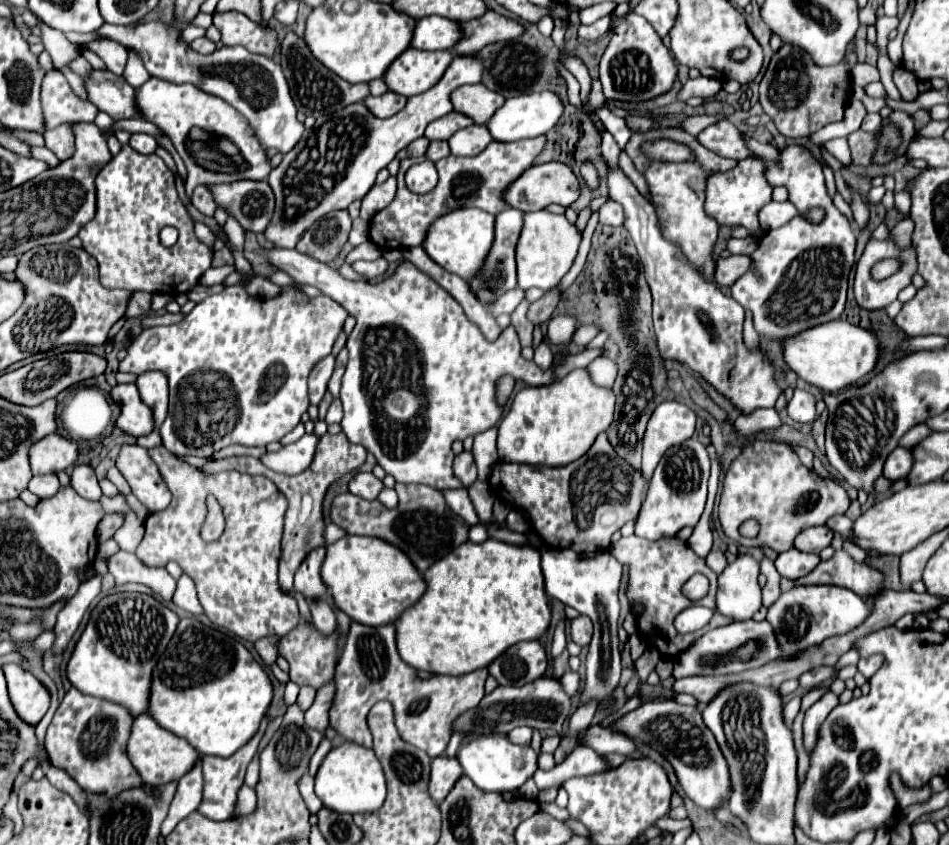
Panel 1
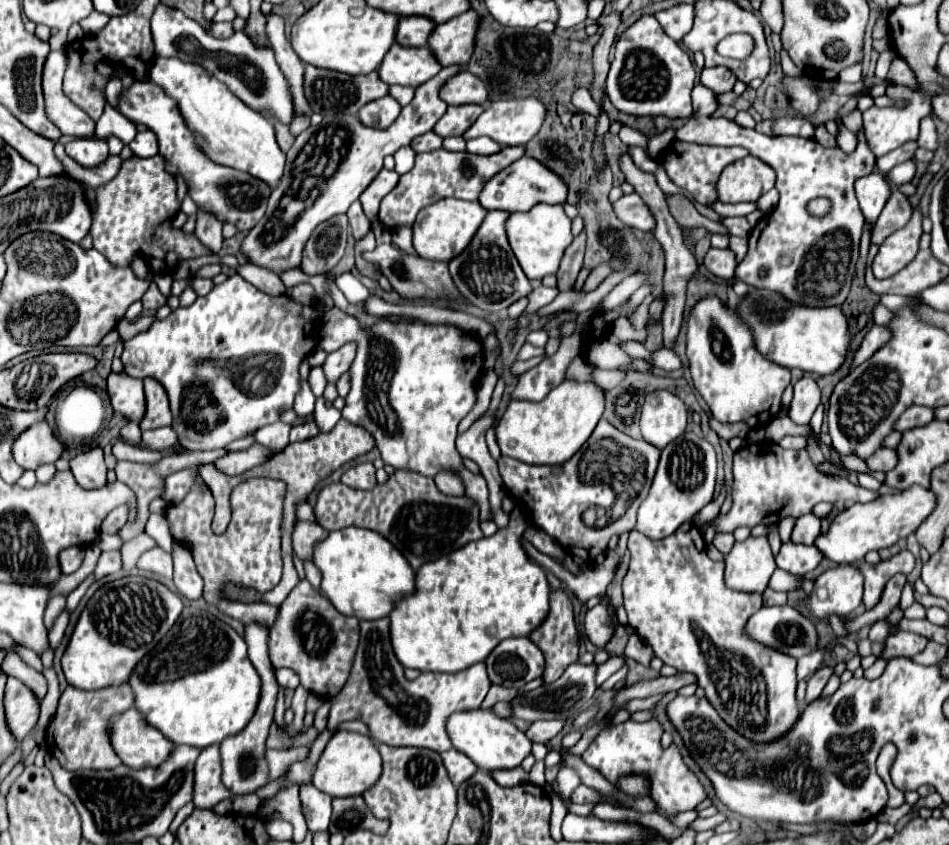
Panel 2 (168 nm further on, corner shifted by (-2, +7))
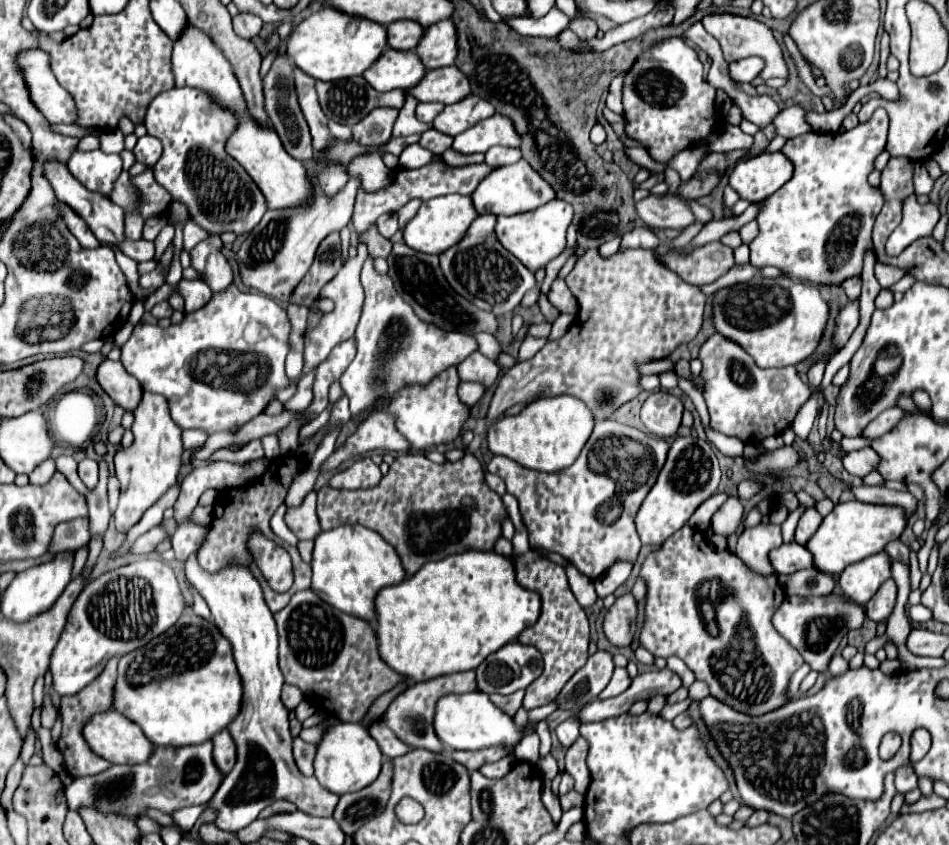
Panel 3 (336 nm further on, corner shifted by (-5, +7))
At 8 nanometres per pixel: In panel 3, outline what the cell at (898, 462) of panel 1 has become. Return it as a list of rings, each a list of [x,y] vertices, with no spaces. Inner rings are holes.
[[[864,447],[864,449],[858,449],[858,451],[852,451],[844,457],[844,469],[852,475],[858,475],[858,477],[864,477],[868,475],[870,471],[876,469],[876,453],[870,449],[870,447]]]

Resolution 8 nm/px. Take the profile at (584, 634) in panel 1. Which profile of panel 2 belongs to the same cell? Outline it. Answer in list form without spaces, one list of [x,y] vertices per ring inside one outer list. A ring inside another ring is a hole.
[[[595,605],[593,609],[589,609],[585,613],[585,621],[583,621],[583,629],[585,629],[585,635],[587,639],[595,645],[595,647],[603,647],[611,635],[613,635],[613,629],[607,625],[609,619],[607,619],[607,609],[601,607],[601,605]]]

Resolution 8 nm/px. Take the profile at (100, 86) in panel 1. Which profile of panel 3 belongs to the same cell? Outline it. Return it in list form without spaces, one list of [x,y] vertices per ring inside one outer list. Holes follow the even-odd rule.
[[[176,87],[172,91],[160,93],[148,105],[144,125],[148,129],[148,135],[160,139],[164,145],[164,153],[152,169],[154,179],[158,181],[158,185],[162,185],[172,195],[174,201],[186,205],[190,219],[196,225],[200,225],[202,229],[206,229],[208,233],[214,233],[214,235],[222,235],[226,231],[244,235],[244,233],[250,233],[260,223],[262,215],[268,209],[264,205],[264,195],[260,193],[256,183],[250,179],[250,175],[244,171],[244,167],[226,153],[226,141],[240,125],[240,117],[234,111],[220,107],[208,93],[204,93],[200,89]]]

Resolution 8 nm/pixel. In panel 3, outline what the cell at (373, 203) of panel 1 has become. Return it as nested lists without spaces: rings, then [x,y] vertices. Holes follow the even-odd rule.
[[[380,153],[356,155],[348,163],[348,175],[356,177],[366,191],[376,191],[392,181],[392,171],[384,165]]]

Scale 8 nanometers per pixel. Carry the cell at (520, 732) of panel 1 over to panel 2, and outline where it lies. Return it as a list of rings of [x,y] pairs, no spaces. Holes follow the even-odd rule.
[[[537,721],[531,723],[529,729],[525,731],[525,735],[533,741],[533,743],[547,743],[551,737],[555,737],[563,727],[563,721]]]

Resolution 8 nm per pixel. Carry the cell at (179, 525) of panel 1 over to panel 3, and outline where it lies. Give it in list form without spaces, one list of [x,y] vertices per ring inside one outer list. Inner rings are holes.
[[[252,535],[248,541],[248,547],[252,547],[254,561],[264,573],[266,581],[274,591],[288,591],[292,587],[292,561],[290,555],[270,539],[264,539],[264,535]]]

